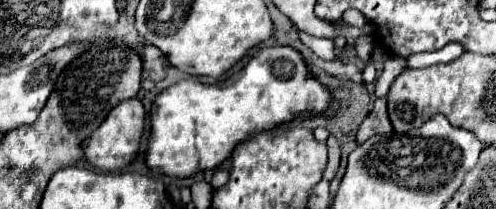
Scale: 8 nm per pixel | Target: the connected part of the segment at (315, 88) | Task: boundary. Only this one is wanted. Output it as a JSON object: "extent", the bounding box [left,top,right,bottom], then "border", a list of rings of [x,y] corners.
{"extent":[146,47,330,179],"border":[[[290,47],[260,49],[236,81],[222,85],[178,81],[154,99],[146,165],[154,173],[182,179],[196,171],[214,169],[226,161],[236,143],[244,141],[252,131],[272,129],[302,111],[320,113],[328,103],[330,91],[312,77],[298,51]]]}

